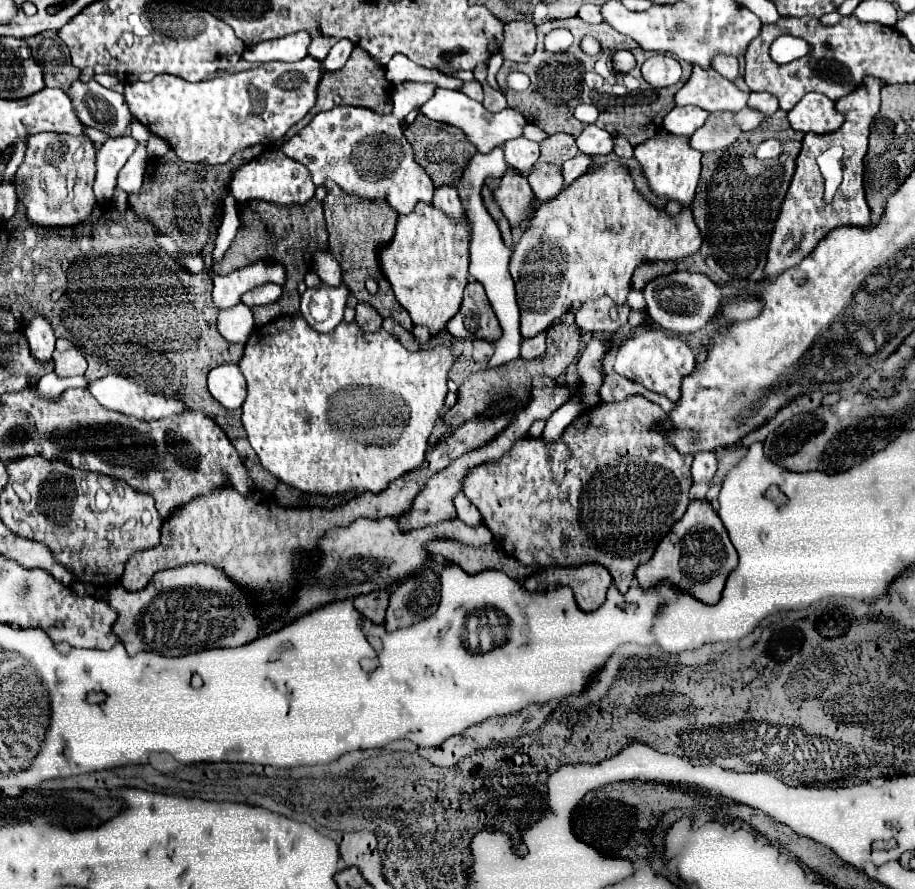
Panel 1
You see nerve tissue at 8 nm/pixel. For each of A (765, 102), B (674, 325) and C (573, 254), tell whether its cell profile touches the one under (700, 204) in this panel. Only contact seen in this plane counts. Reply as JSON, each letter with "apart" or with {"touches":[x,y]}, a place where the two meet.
{"A":{"touches":[772,112]},"B":{"touches":[689,271]},"C":{"touches":[677,259]}}

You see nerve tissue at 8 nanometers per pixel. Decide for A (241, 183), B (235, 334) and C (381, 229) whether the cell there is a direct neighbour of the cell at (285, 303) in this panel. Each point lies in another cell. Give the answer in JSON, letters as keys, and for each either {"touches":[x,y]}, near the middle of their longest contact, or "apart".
{"A":{"touches":[275,203]},"B":{"touches":[253,317]},"C":{"touches":[325,224]}}

